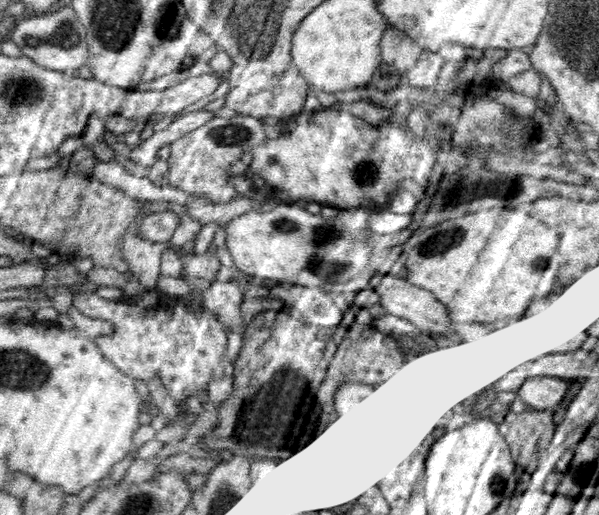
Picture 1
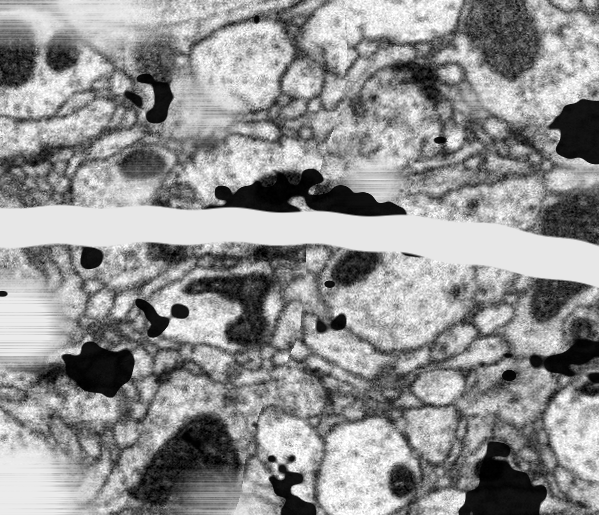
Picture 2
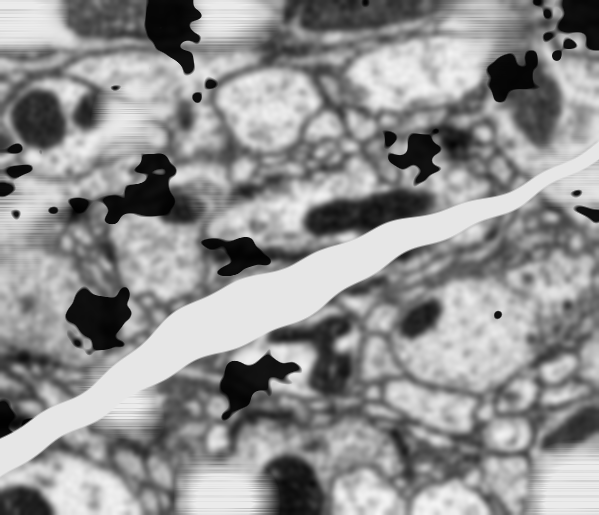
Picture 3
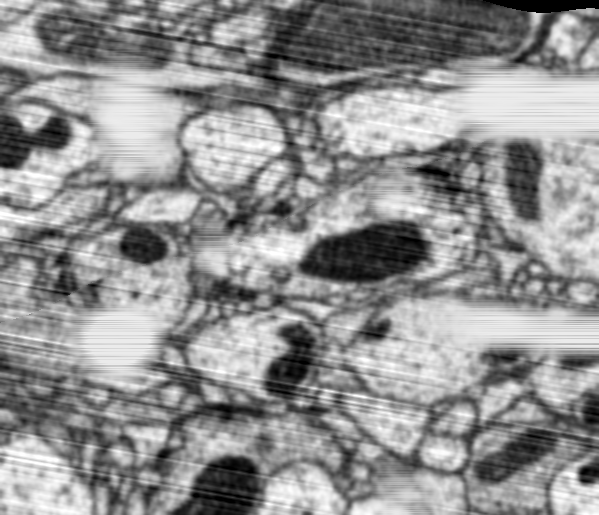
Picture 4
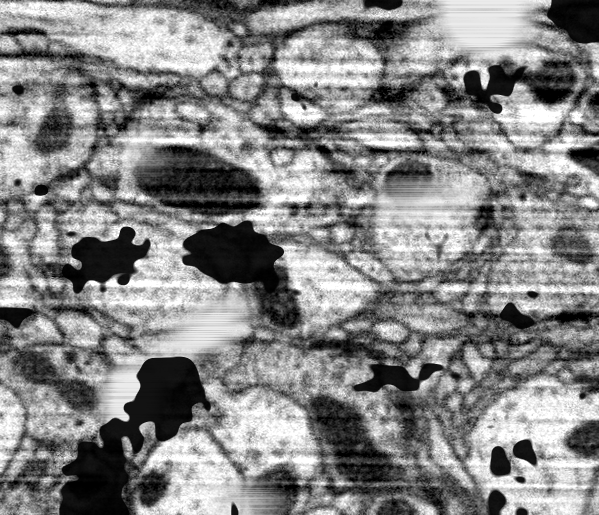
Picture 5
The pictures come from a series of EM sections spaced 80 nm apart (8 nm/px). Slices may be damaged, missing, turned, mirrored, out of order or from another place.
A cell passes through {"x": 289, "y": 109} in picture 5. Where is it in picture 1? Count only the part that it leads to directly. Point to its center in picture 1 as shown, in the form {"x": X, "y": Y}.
{"x": 396, "y": 48}

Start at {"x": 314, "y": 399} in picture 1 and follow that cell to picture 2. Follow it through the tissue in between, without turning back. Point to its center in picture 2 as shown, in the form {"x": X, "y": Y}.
{"x": 192, "y": 456}

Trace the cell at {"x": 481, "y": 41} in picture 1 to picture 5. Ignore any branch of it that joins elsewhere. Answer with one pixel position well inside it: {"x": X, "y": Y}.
{"x": 157, "y": 38}

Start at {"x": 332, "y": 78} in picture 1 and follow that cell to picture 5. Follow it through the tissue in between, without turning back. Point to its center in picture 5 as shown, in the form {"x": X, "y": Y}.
{"x": 338, "y": 73}

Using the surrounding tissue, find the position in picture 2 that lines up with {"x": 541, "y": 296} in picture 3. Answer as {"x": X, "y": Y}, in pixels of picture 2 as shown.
{"x": 487, "y": 211}

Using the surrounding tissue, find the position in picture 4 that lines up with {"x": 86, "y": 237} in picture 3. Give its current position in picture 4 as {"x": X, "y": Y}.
{"x": 39, "y": 265}

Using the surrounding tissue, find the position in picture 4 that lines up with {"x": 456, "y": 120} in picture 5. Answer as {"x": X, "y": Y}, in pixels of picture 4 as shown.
{"x": 102, "y": 184}

